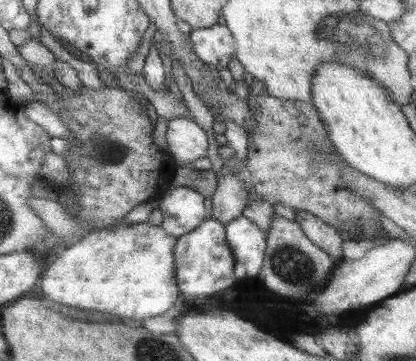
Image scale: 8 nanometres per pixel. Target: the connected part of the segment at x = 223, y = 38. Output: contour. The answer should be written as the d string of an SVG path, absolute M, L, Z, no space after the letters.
M223 23L207 28L192 28L189 39L196 56L213 69L227 69L236 54L235 39Z

